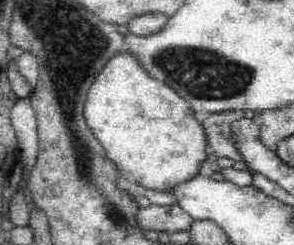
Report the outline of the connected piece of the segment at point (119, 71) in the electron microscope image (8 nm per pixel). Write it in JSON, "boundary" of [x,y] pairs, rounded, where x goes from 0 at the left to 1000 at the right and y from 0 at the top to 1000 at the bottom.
{"boundary":[[[422,196],[395,212],[333,294],[327,327],[303,355],[286,465],[296,514],[337,571],[367,649],[408,706],[442,702],[490,767],[578,784],[578,771],[646,739],[677,710],[687,657],[707,649],[694,624],[704,580],[697,531],[650,433],[588,363],[537,322],[514,318],[456,220]]]}

